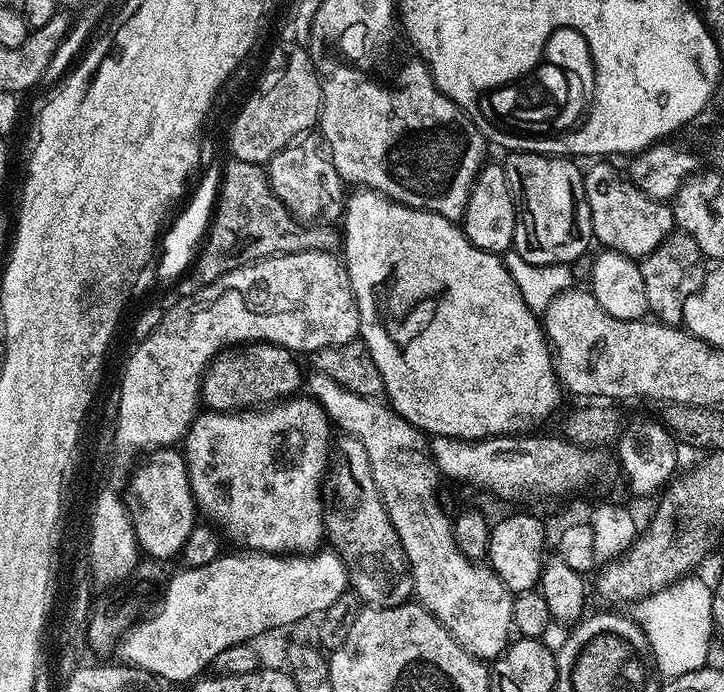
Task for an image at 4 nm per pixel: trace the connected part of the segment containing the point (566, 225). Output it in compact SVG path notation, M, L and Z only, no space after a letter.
M513 150L508 157L503 157L502 163L506 170L506 178L510 182L512 196L516 200L516 239L514 241L514 251L522 254L522 258L526 258L526 262L534 262L535 264L571 265L573 260L577 260L579 256L585 255L589 251L588 247L593 247L594 237L592 234L592 223L590 222L590 206L586 202L586 194L584 193L584 172L582 168L576 165L579 163L575 159L563 156L543 156L541 152L521 152L519 150Z

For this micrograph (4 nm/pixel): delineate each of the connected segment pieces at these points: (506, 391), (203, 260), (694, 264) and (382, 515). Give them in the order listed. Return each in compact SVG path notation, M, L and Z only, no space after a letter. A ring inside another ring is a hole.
M360 190L357 193L357 196L347 197L342 217L342 263L348 269L350 286L358 306L359 339L363 340L370 350L370 358L374 358L378 374L382 374L387 403L395 408L402 418L406 418L432 438L451 436L464 441L480 441L488 437L524 434L535 429L532 428L535 424L542 423L559 406L562 385L556 375L554 353L548 337L544 335L543 323L538 319L537 313L532 312L526 302L522 302L522 294L518 294L518 286L514 286L514 278L510 278L503 259L495 252L487 252L471 244L453 221L438 214L425 212L422 208L410 208L406 204L397 204L395 200L371 190Z
M235 158L229 161L224 170L222 169L218 199L215 201L202 247L195 257L194 267L179 281L181 293L194 292L249 263L250 256L244 252L236 253L236 239L240 239L248 248L257 248L260 254L283 254L297 250L332 252L335 244L337 247L338 232L337 229L336 232L332 229L335 227L305 226L294 219L287 206L272 192L267 171L261 165Z
M676 230L656 247L650 255L639 261L642 282L646 282L648 311L661 324L683 325L686 298L704 285L706 260L698 242L686 233ZM656 315L656 316L655 316Z
M341 435L335 441L330 457L330 473L326 478L326 507L324 510L324 530L331 551L335 552L348 572L351 591L356 591L364 599L363 603L377 608L393 608L407 604L413 599L414 585L412 570L408 566L406 550L398 538L398 530L390 522L390 514L380 497L370 462L366 458L366 446L358 438Z

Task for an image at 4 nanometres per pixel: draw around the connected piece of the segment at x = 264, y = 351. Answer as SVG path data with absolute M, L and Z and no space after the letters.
M244 342L241 343L239 346L229 346L219 352L216 353L215 356L212 358L212 363L209 364L207 372L204 373L201 381L200 381L200 399L203 401L205 405L211 411L214 412L231 412L233 410L252 410L255 409L257 406L268 406L271 405L273 402L279 402L285 398L291 397L293 393L297 391L295 390L296 387L301 387L302 384L302 376L300 380L300 364L297 357L294 353L291 352L288 348L283 348L282 346L278 346L277 344L265 344L263 342Z

